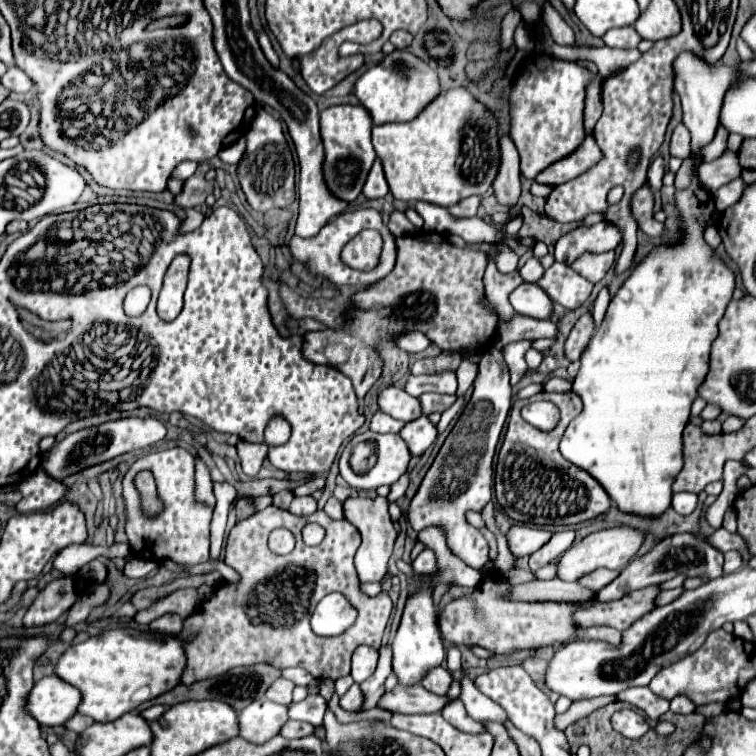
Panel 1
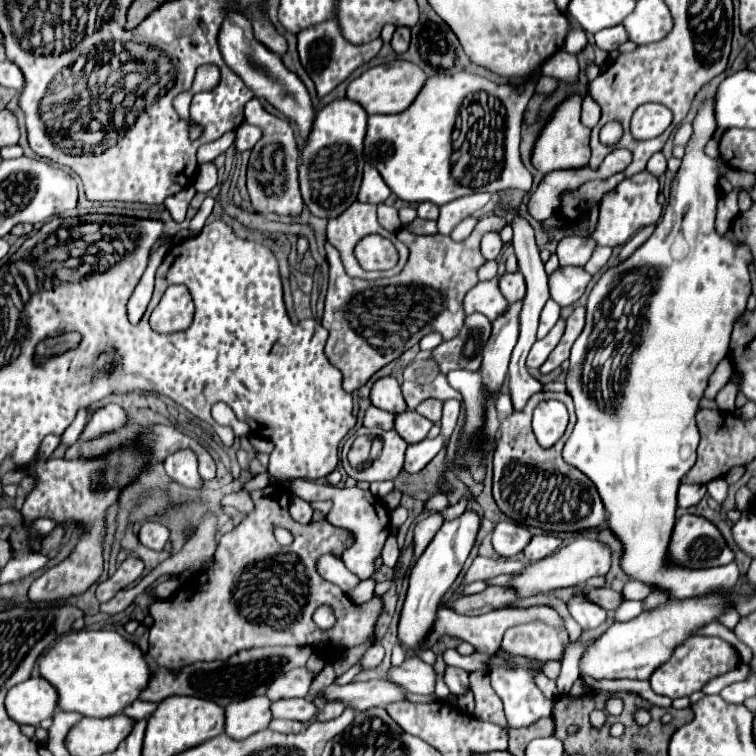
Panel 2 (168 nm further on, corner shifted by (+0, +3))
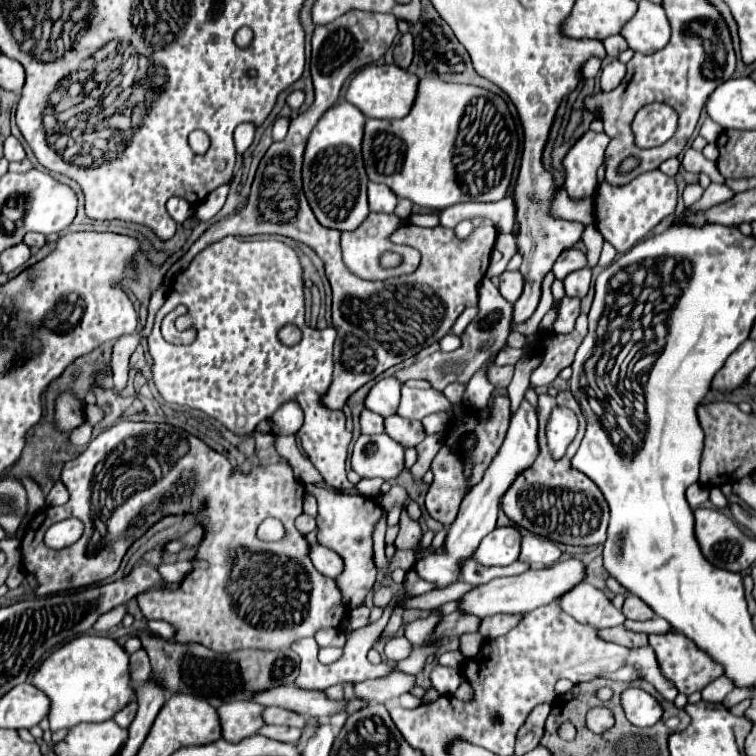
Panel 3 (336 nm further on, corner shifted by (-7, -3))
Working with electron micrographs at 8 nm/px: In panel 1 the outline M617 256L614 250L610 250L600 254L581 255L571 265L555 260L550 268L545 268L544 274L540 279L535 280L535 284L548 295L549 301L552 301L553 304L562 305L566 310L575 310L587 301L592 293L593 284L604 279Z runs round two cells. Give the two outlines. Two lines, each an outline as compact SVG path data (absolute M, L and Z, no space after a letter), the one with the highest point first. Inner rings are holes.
M614 250L600 254L584 254L571 266L576 274L582 275L582 277L595 284L604 279L612 264L615 263L615 257L617 256L618 254Z
M556 260L550 268L545 268L535 284L548 295L549 301L566 310L580 308L590 297L593 287L593 283L576 274L571 265Z

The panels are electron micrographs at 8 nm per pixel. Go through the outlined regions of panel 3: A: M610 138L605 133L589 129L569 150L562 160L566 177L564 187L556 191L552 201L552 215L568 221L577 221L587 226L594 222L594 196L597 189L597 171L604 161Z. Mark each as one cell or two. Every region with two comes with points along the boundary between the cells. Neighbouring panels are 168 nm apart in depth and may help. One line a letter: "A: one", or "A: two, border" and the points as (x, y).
A: two, border (563, 187), (574, 199), (591, 198)

